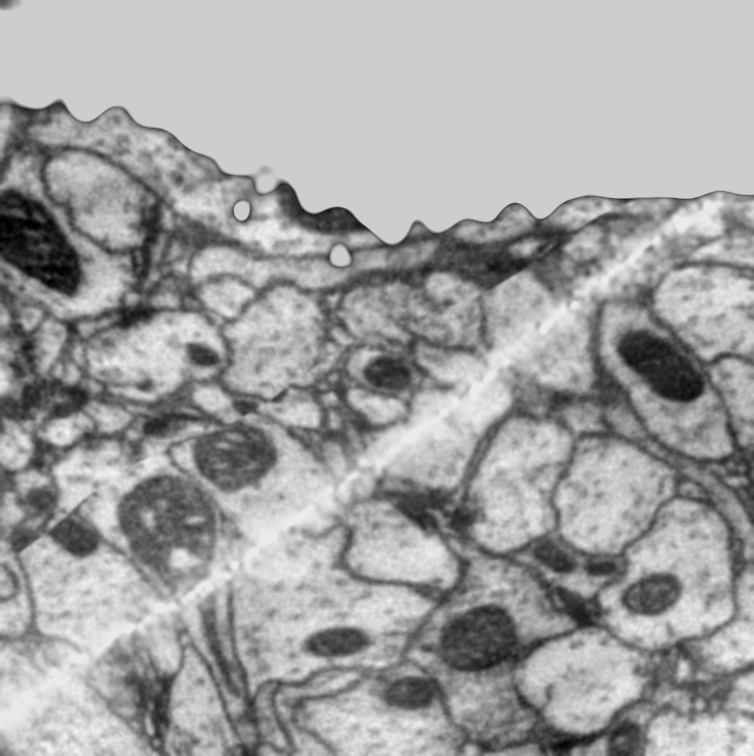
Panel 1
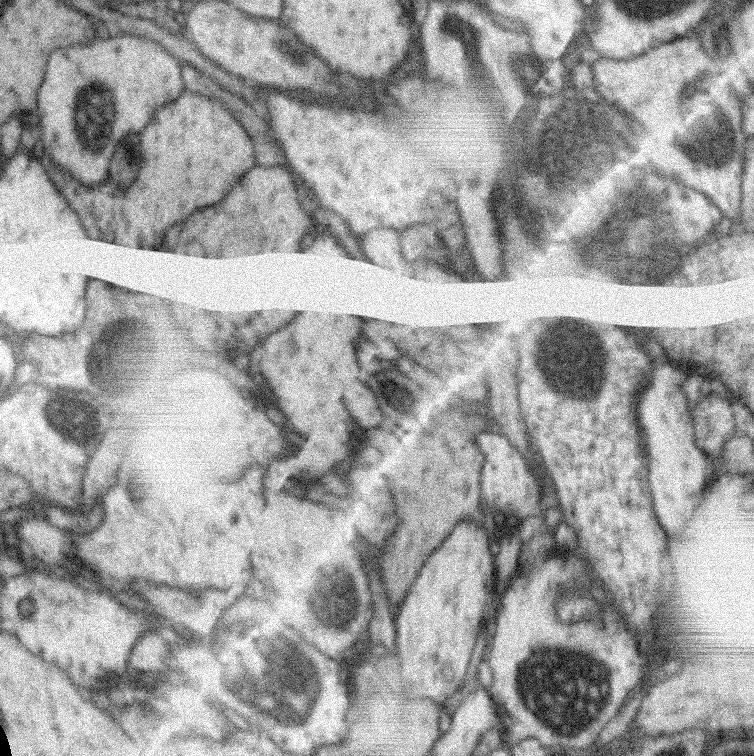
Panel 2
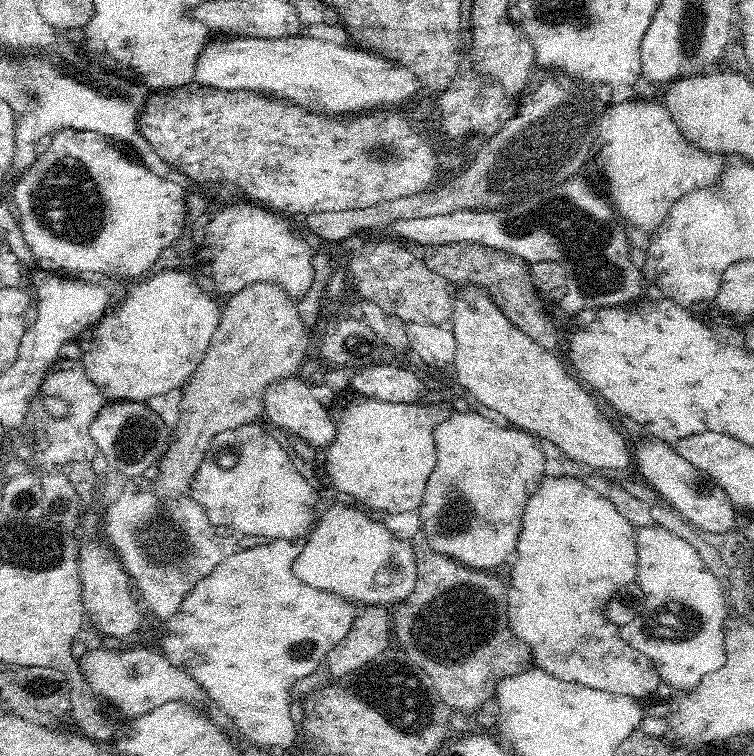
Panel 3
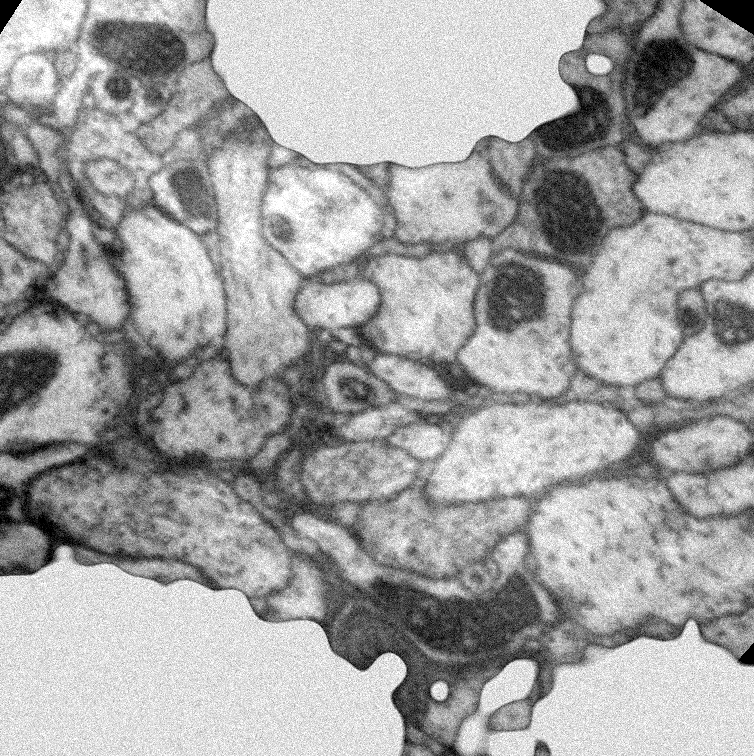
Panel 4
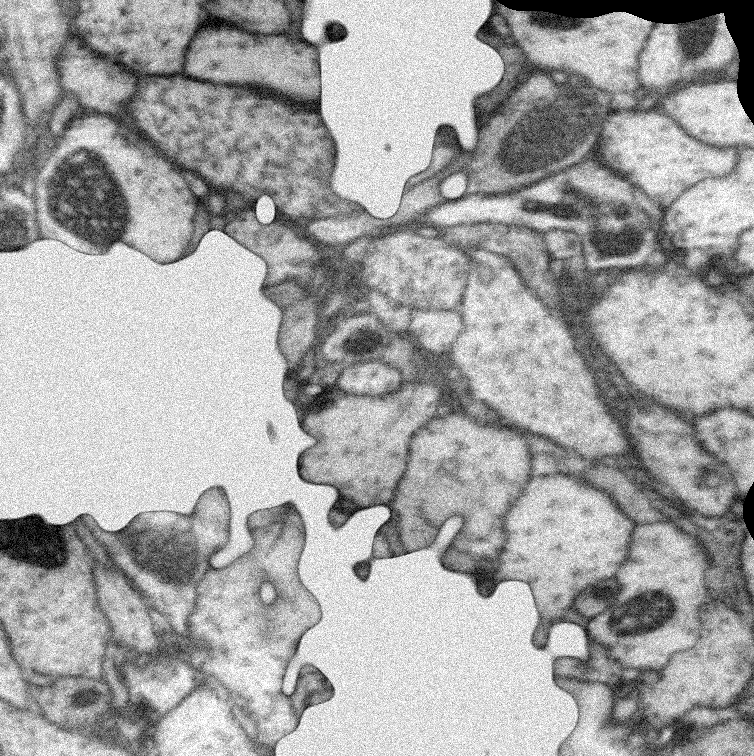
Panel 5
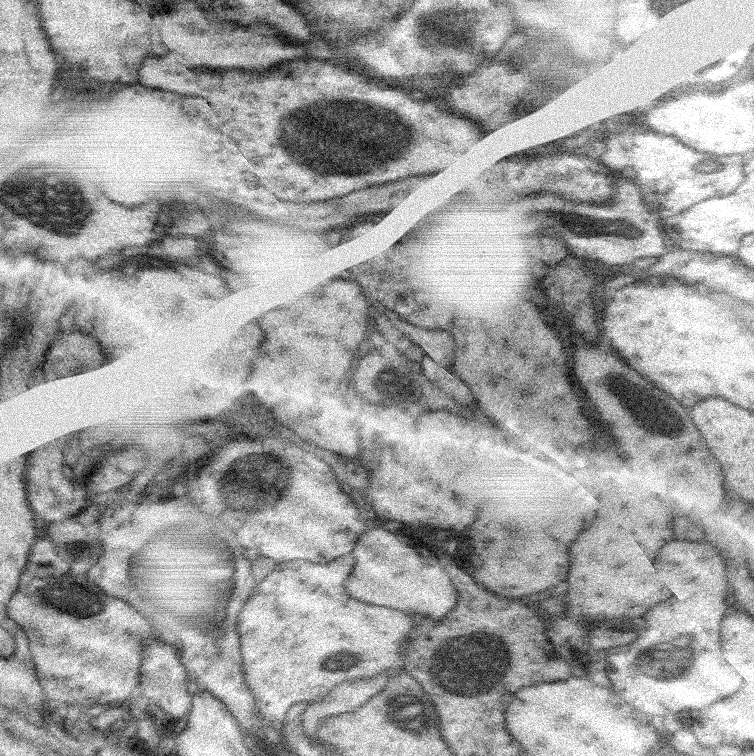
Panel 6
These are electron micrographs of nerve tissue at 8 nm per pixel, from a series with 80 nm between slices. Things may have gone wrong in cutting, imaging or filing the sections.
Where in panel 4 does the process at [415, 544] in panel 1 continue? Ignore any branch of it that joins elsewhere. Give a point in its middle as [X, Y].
[438, 195]

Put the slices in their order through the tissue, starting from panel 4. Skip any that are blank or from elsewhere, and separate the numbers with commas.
4, 3, 5, 2, 6, 1

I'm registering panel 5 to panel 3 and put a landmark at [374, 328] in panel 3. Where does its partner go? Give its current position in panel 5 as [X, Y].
[380, 321]

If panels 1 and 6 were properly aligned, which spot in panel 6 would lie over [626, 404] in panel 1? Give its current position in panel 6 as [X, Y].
[604, 440]

